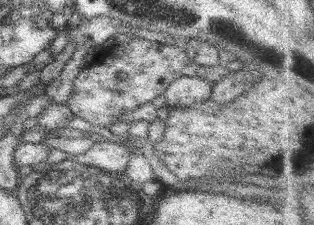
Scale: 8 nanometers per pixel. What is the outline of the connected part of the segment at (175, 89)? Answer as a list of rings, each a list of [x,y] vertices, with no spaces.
[[[183,76],[171,82],[171,84],[167,87],[167,90],[163,94],[163,96],[167,99],[165,105],[170,107],[180,107],[210,99],[213,87],[214,83],[202,79],[201,77]]]

